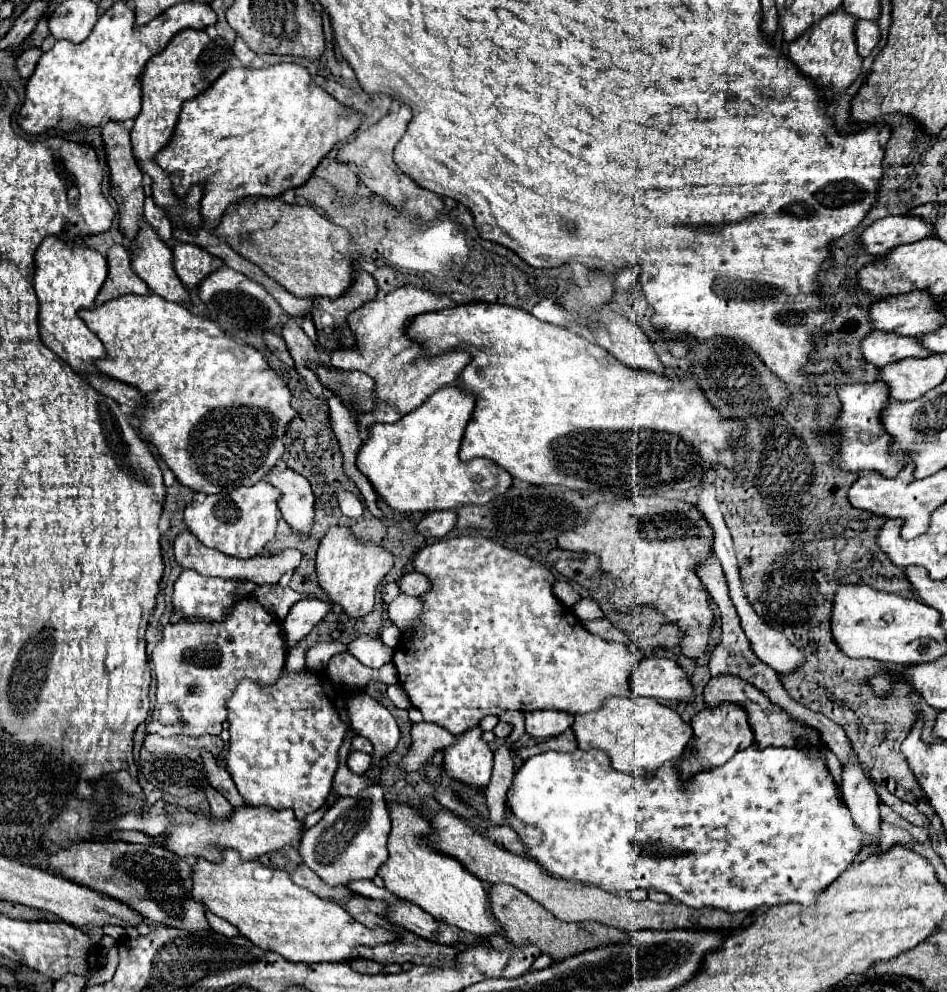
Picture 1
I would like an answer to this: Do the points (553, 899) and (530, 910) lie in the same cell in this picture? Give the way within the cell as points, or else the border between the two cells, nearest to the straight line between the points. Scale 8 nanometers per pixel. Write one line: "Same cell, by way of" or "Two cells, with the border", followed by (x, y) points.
Two cells, with the border (492, 884), (504, 882), (517, 887), (562, 921), (595, 921), (627, 931)

